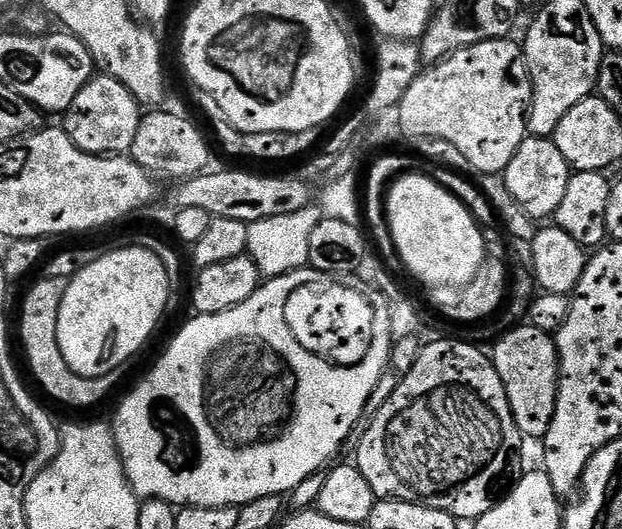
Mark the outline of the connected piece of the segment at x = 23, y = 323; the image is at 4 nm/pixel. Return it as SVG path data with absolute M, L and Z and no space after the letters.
M39 277L40 280L22 298L22 315L18 318L18 330L22 333L22 350L30 365L30 374L38 386L54 402L62 406L98 406L118 386L117 373L105 374L99 378L85 378L72 368L60 352L60 340L56 328L60 320L60 304L64 300L67 279Z

